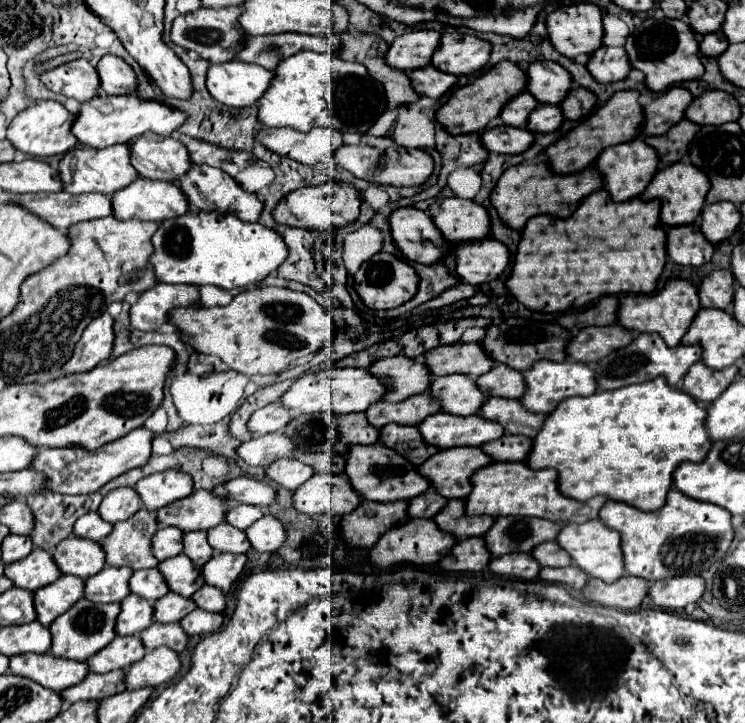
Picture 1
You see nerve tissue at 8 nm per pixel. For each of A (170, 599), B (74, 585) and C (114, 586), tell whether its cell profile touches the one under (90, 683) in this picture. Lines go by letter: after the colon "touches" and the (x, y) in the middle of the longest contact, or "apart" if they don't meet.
A: apart
B: apart
C: apart

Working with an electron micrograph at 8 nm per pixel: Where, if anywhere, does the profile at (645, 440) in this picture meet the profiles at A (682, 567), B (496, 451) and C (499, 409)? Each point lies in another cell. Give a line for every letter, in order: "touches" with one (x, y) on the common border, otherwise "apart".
A: touches (637, 507)
B: touches (530, 449)
C: touches (540, 428)

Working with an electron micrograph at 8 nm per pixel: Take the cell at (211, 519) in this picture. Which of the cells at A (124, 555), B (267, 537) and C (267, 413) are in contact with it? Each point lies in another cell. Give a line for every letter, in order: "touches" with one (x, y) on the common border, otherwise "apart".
A: touches (156, 520)
B: apart
C: apart

